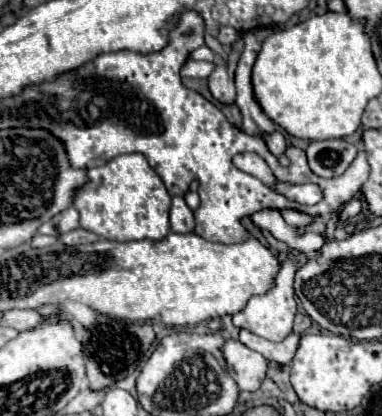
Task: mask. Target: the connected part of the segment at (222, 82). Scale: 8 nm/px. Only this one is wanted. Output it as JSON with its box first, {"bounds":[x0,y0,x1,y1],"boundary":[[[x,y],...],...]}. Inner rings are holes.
{"bounds":[207,67,235,105],"boundary":[[[215,67],[215,71],[209,75],[207,81],[209,81],[209,91],[217,101],[221,101],[223,105],[235,103],[235,83],[227,75],[225,67]]]}

